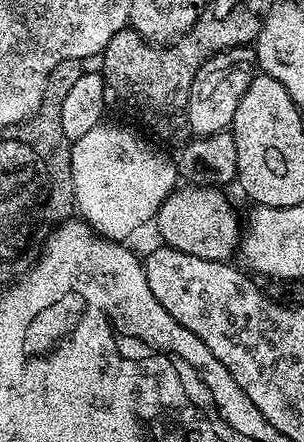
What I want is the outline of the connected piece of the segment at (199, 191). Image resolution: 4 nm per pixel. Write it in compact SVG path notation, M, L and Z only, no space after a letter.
M185 185L174 189L163 201L155 216L157 231L168 246L179 249L183 253L191 253L195 257L203 257L211 261L225 261L229 254L238 250L243 234L243 223L233 212L224 190L216 186Z

